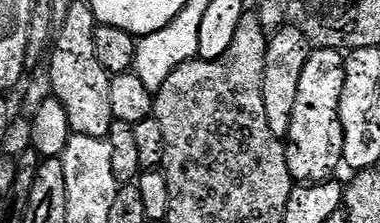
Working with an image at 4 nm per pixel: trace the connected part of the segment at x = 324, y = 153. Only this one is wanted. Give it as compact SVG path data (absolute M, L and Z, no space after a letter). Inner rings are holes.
M311 50L298 83L298 96L290 106L288 137L285 138L287 166L295 182L319 185L331 180L336 169L343 164L344 132L342 131L340 107L342 91L345 90L345 56L341 50Z

